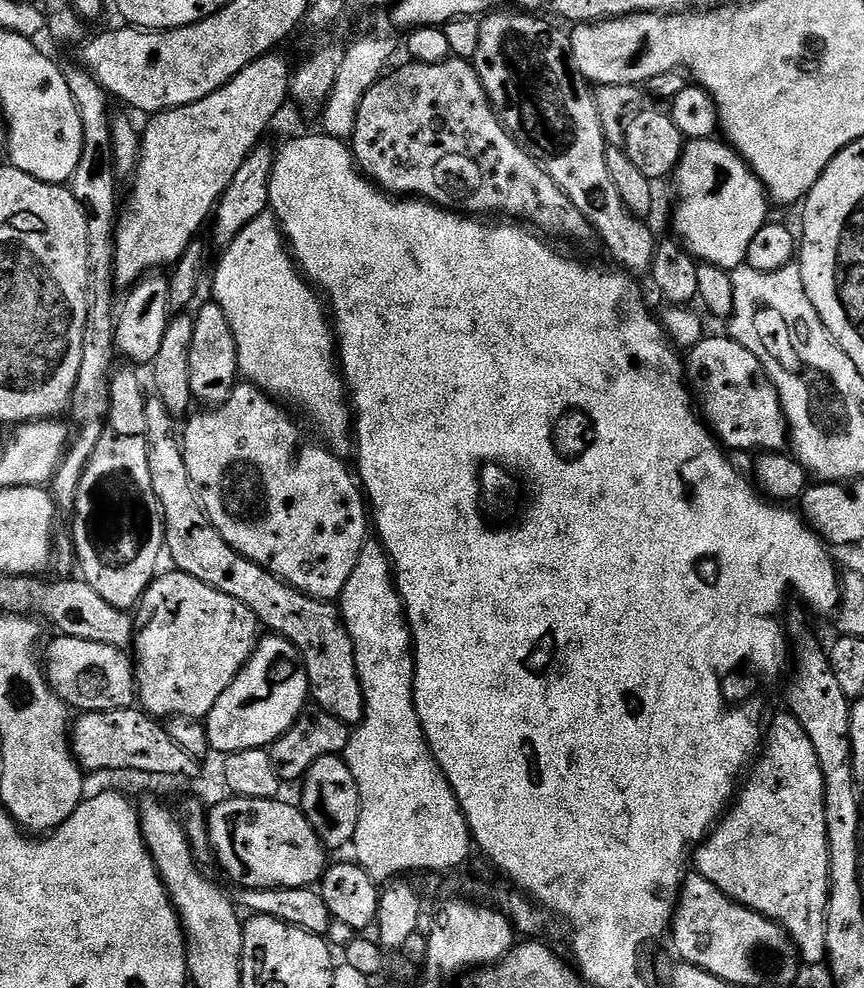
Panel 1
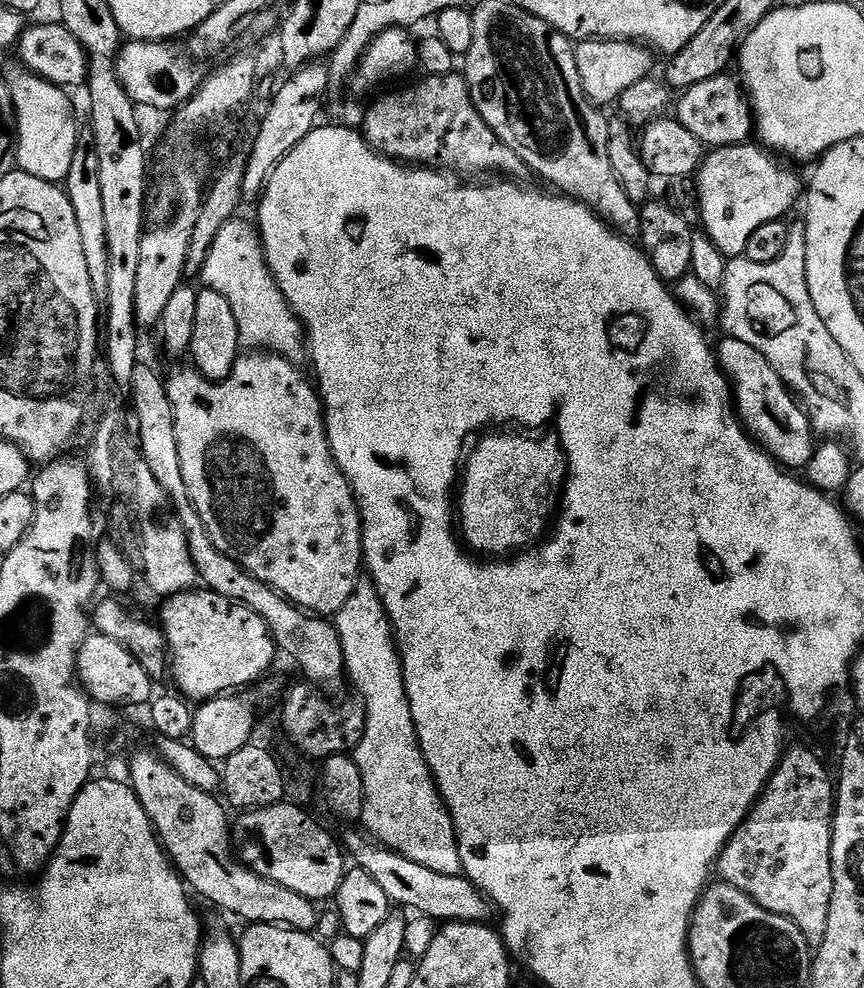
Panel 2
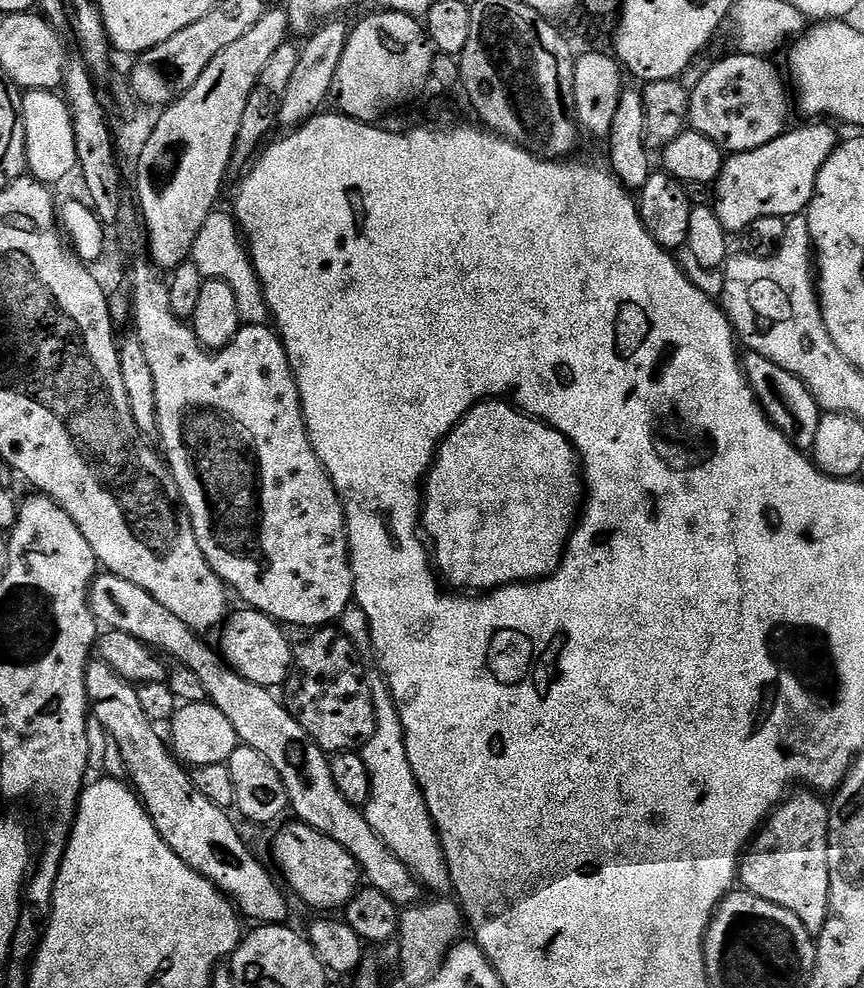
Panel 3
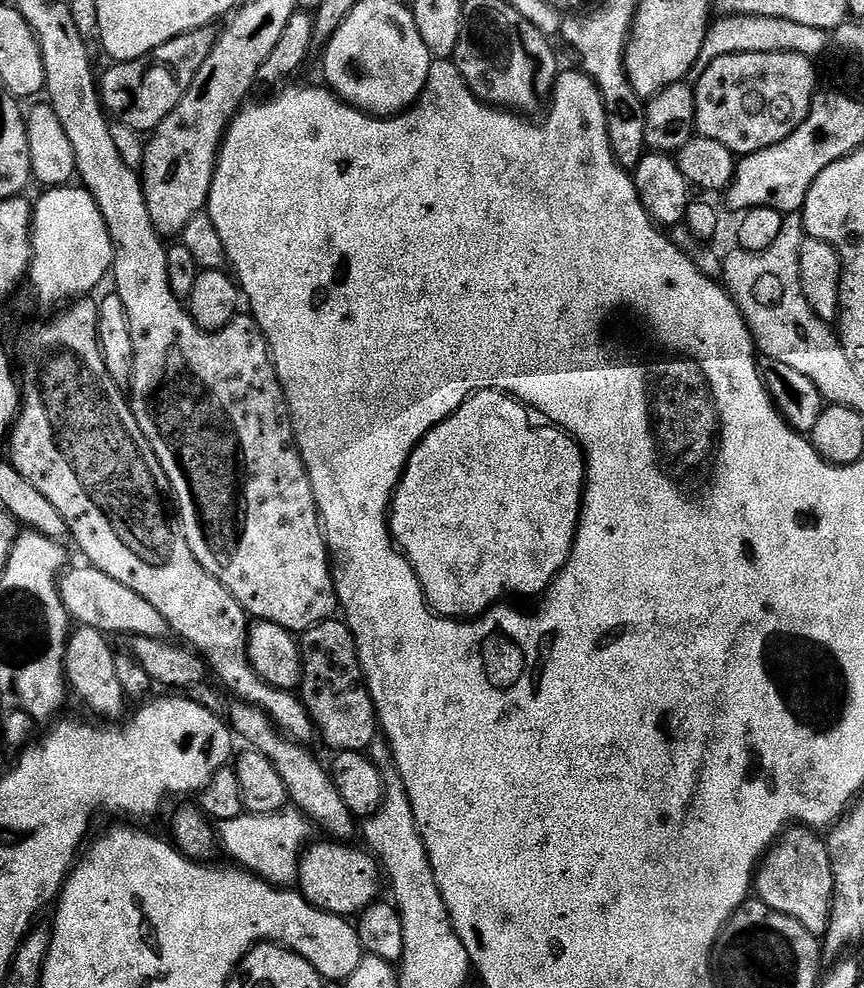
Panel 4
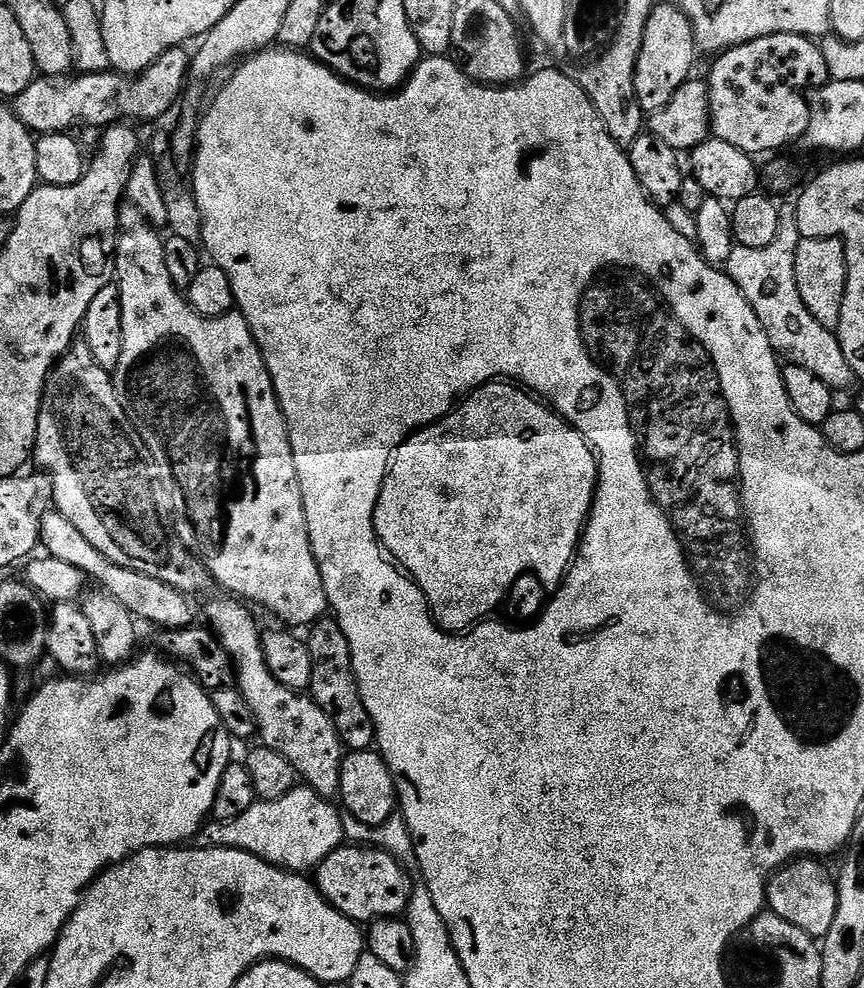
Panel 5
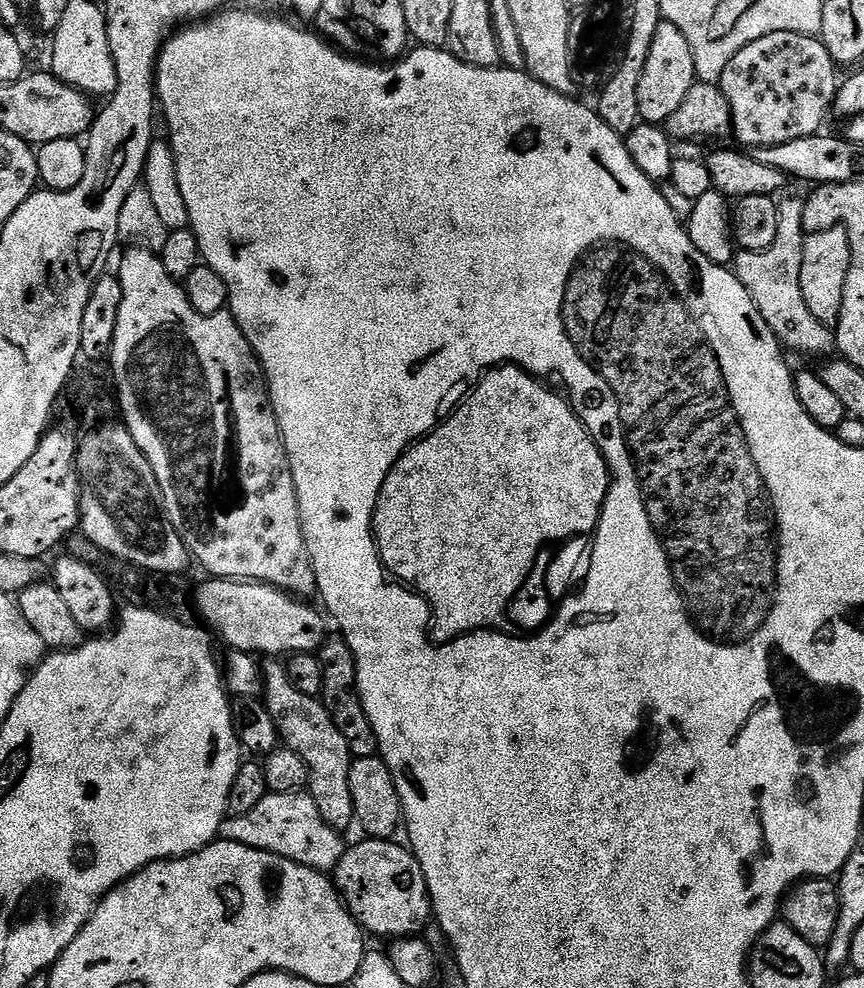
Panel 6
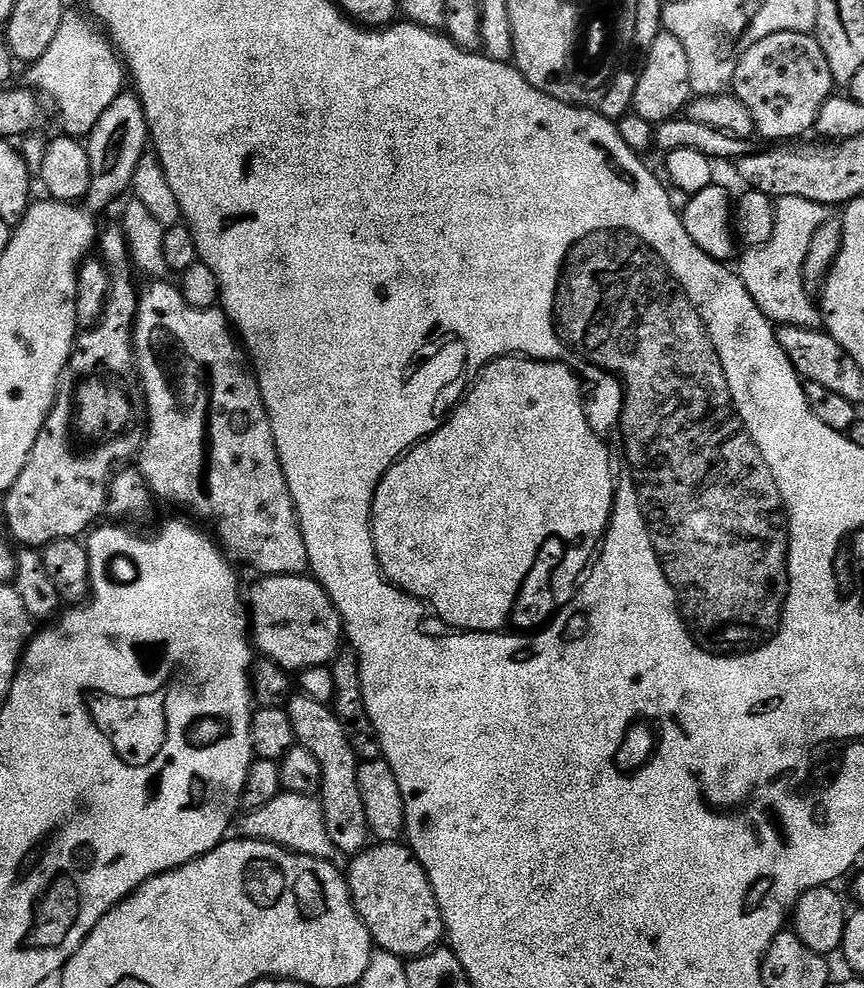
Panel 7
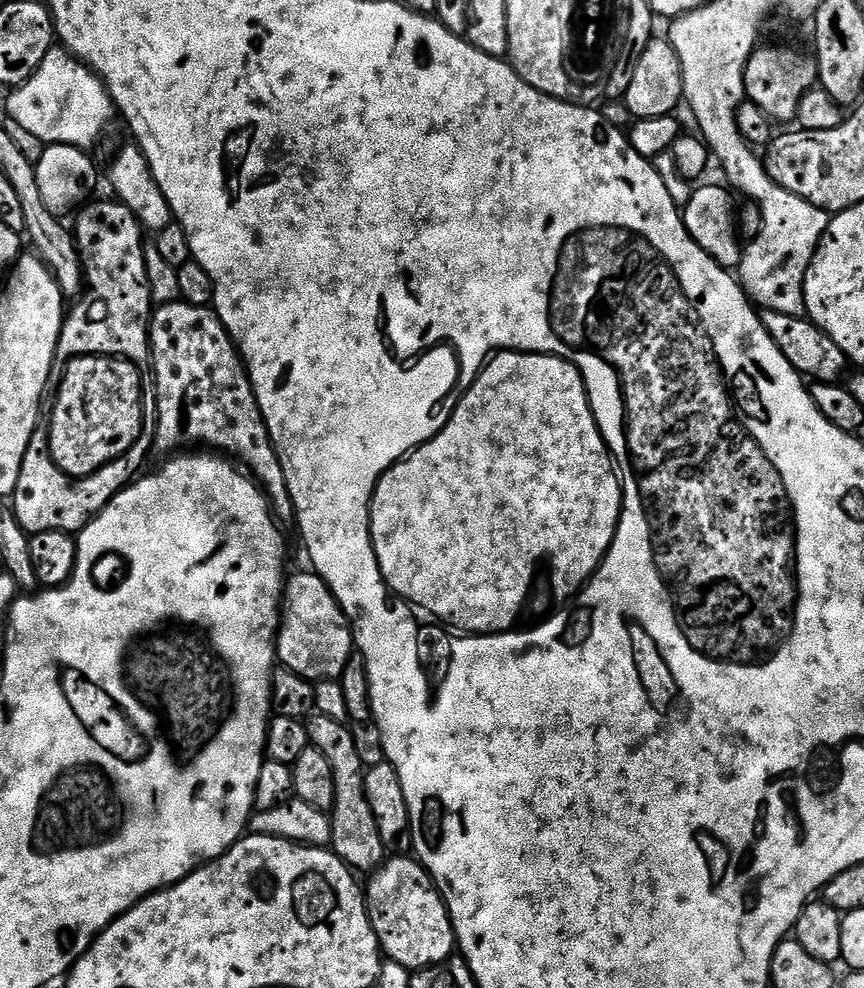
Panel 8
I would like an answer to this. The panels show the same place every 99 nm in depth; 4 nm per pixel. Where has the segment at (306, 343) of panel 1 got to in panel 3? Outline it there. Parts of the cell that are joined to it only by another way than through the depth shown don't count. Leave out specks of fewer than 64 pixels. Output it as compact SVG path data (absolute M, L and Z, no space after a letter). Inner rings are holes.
M214 210L206 218L202 230L192 247L191 263L198 266L205 280L221 280L234 290L238 302L238 314L245 325L264 324L269 319L268 306L260 287L260 279L252 268L252 258L231 215Z

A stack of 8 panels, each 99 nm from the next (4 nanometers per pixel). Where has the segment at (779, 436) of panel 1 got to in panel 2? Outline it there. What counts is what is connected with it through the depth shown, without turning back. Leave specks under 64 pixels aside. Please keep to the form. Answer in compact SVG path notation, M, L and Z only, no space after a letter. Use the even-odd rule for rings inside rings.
M725 335L723 339L714 348L716 362L732 389L736 415L744 425L745 432L785 469L806 469L813 456L814 433L812 421L804 411L803 403L785 384L778 370L774 370L774 366L770 366L770 362L766 362L766 358L758 354L758 350L754 350L754 346L729 335Z

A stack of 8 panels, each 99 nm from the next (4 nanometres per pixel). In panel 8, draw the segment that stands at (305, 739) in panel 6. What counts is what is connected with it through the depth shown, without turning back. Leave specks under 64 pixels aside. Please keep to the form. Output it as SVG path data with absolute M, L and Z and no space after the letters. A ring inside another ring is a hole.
M319 714L307 717L306 723L311 747L322 750L322 754L330 758L330 768L334 770L334 806L330 813L331 851L357 873L371 874L384 863L386 853L382 834L378 834L374 813L370 811L370 802L366 802L366 782L364 781L366 769L362 758L358 758L351 727L345 722L334 722L334 718L326 718Z

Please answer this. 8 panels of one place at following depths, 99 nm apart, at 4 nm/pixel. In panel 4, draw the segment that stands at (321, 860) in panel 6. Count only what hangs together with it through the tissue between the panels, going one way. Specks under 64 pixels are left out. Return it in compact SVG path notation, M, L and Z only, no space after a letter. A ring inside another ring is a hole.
M294 806L273 815L244 813L216 824L219 843L235 859L233 861L276 887L291 887L299 879L300 857L311 841L312 832L314 828L310 819Z

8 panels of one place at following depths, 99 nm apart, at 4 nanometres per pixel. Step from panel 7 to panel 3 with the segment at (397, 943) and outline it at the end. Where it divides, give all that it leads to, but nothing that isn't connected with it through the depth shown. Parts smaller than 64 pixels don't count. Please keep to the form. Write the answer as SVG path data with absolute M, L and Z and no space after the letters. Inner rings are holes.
M292 822L277 834L272 846L272 860L280 867L286 883L292 887L291 895L312 908L343 909L356 895L362 884L360 867L326 834L299 822Z

